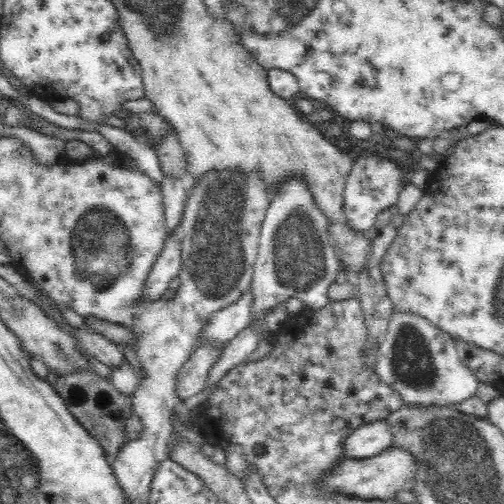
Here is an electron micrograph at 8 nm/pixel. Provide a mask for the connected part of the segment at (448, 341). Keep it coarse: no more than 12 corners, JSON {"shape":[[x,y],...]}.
{"shape":[[393,312],[378,374],[410,404],[446,405],[479,381],[455,339]]}

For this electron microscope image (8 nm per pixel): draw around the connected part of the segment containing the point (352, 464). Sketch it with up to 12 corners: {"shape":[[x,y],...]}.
{"shape":[[393,444],[348,457],[333,488],[387,501],[412,489],[417,456]]}

